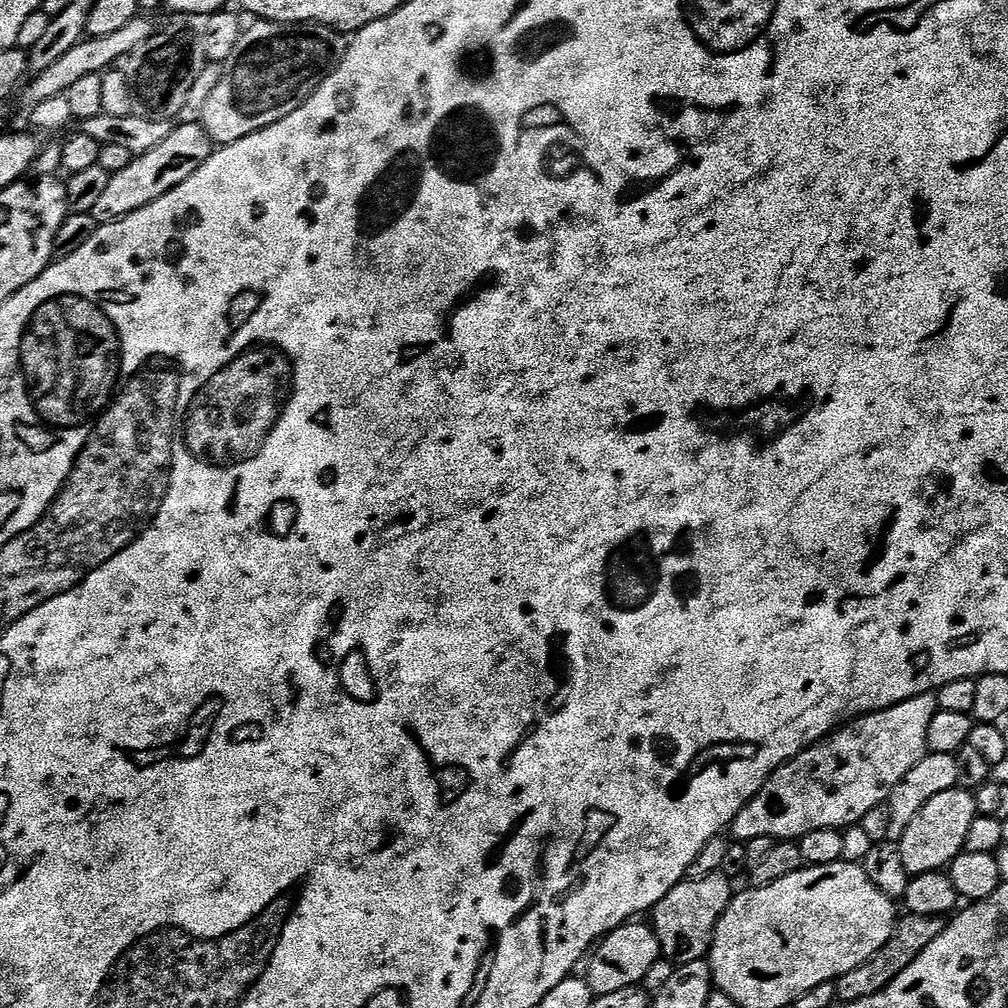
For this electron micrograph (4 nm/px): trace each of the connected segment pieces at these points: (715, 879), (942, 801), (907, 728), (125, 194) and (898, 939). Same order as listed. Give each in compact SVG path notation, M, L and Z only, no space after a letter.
M722 871L715 872L701 880L685 878L681 880L662 902L651 909L651 927L656 930L663 959L672 961L673 965L686 962L698 962L709 955L712 935L716 932L722 914L730 906L734 895L733 881Z
M957 786L942 790L942 794L930 798L930 802L926 802L926 806L914 814L910 826L906 826L898 841L902 850L902 863L906 865L909 877L947 869L952 860L964 851L966 834L977 814L976 797L969 789Z
M927 692L880 712L869 712L867 716L849 720L831 736L825 736L777 768L758 795L732 821L731 835L743 842L763 836L771 836L776 842L796 842L810 834L810 830L843 830L859 825L863 821L860 819L870 815L879 804L881 807L892 795L894 786L898 786L898 782L902 782L902 778L906 778L906 774L910 774L910 770L928 755L928 731L937 711L935 695Z
M199 122L177 123L172 129L170 138L158 142L158 146L154 146L154 150L135 157L130 162L130 166L126 166L126 170L112 173L110 186L91 212L93 218L98 222L111 222L142 210L142 206L162 198L178 186L182 186L182 182L186 182L186 178L190 178L190 174L194 174L212 157L213 151L212 139L203 124Z
M901 915L897 919L890 942L886 942L886 946L882 946L882 950L878 950L878 954L874 954L874 958L870 958L862 966L850 970L850 974L841 976L839 980L835 981L837 1001L843 1002L845 1005L850 1002L858 1002L862 998L870 998L881 992L886 986L890 986L890 982L894 982L894 978L898 978L898 974L902 974L902 970L906 970L906 966L910 966L910 962L914 962L914 958L918 958L918 954L922 954L922 950L926 950L926 946L930 946L930 942L934 942L934 938L938 938L938 934L942 934L945 923L946 920L943 916Z

